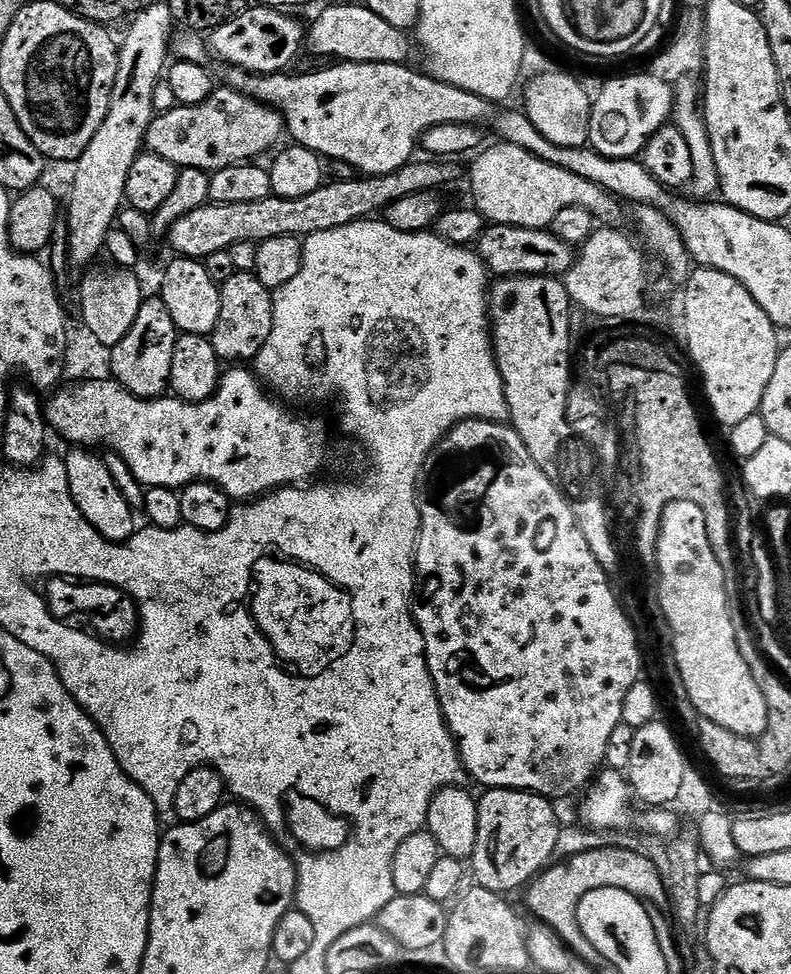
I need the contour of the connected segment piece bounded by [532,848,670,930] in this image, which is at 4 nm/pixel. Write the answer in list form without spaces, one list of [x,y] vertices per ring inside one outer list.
[[[618,848],[586,850],[585,853],[569,857],[566,862],[553,863],[535,877],[532,884],[536,886],[536,918],[542,920],[549,930],[555,929],[556,920],[552,916],[560,900],[564,900],[568,910],[575,910],[578,902],[582,902],[590,890],[626,890],[652,908],[667,909],[670,904],[669,885],[661,865],[642,854]]]

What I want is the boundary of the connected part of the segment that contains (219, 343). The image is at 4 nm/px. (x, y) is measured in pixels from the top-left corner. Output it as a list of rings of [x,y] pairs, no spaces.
[[[238,272],[220,285],[220,309],[218,326],[214,326],[211,342],[214,354],[228,366],[241,362],[255,361],[257,354],[266,346],[270,330],[274,330],[274,306],[272,305],[273,289],[262,286],[255,272]]]

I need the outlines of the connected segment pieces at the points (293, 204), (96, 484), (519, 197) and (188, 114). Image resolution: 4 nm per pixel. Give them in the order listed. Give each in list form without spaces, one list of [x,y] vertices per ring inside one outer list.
[[[444,158],[413,159],[406,166],[385,176],[364,176],[350,181],[338,181],[321,184],[314,194],[306,198],[282,198],[270,195],[262,202],[234,202],[233,204],[204,204],[198,210],[190,210],[172,228],[167,229],[166,236],[172,243],[175,255],[180,258],[203,261],[210,254],[226,252],[238,242],[261,244],[270,238],[283,236],[306,237],[318,234],[322,230],[334,230],[338,226],[353,224],[383,213],[398,198],[406,194],[444,190],[460,176],[459,163],[449,162]]]
[[[84,446],[73,447],[71,451],[72,453],[66,456],[64,465],[70,482],[70,494],[78,510],[82,510],[86,522],[90,522],[90,526],[94,526],[94,530],[98,530],[98,534],[102,534],[107,540],[117,542],[129,540],[138,531],[138,523],[136,524],[138,516],[127,504],[126,498],[111,477],[110,470],[107,469],[103,459],[92,453],[95,451]]]
[[[496,142],[493,148],[486,148],[475,157],[477,160],[470,172],[472,196],[476,199],[473,201],[485,221],[548,230],[554,222],[554,214],[566,210],[566,206],[582,206],[600,222],[612,222],[615,218],[617,197],[594,182],[578,178],[578,174],[538,158],[530,154],[530,150],[522,150],[522,146]]]
[[[220,86],[206,102],[181,104],[153,116],[146,144],[151,152],[179,169],[193,168],[211,174],[226,166],[255,161],[260,158],[256,156],[270,151],[285,132],[284,118],[276,109],[238,90]]]

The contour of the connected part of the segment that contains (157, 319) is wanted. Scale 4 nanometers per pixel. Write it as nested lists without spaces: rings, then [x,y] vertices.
[[[159,298],[145,299],[129,333],[112,349],[112,376],[143,400],[165,395],[170,388],[170,362],[174,362],[177,335],[178,329],[174,318],[170,318],[170,310],[166,310],[166,302]]]

